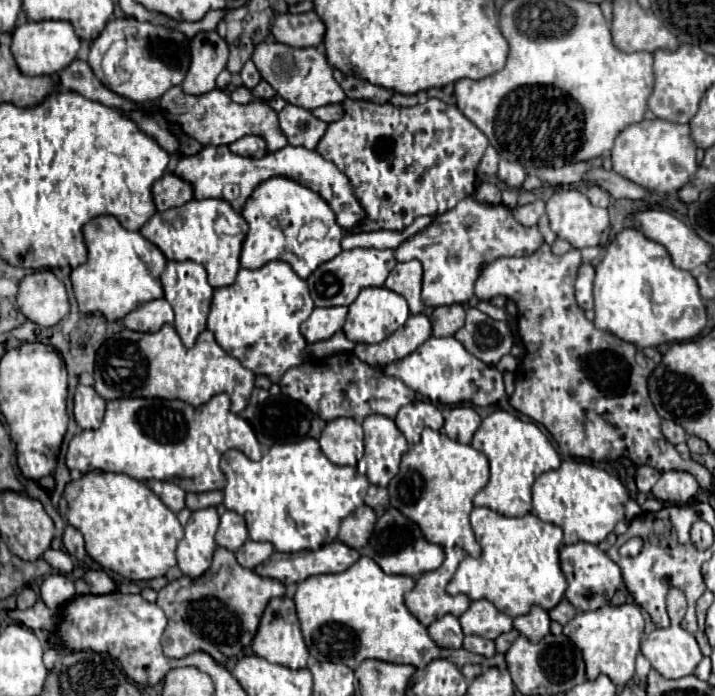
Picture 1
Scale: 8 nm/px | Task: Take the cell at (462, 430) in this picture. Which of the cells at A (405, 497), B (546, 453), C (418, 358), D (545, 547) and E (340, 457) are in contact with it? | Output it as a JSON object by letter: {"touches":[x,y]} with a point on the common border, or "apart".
{"A":{"touches":[455,439]},"B":{"touches":[475,431]},"C":{"touches":[462,403]},"D":"apart","E":"apart"}

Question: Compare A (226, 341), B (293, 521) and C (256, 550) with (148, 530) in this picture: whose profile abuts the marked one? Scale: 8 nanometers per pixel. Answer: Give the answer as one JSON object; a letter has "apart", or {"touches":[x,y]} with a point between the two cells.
{"A":"apart","B":"apart","C":"apart"}

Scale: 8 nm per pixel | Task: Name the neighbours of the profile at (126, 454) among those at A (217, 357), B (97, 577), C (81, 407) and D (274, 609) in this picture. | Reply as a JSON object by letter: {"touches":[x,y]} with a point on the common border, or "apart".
{"A":{"touches":[181,400]},"B":"apart","C":{"touches":[100,422]},"D":"apart"}

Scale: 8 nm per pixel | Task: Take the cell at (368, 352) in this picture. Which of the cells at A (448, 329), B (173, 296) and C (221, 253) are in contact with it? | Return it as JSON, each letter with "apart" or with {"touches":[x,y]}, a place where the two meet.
{"A":{"touches":[430,323]},"B":"apart","C":"apart"}

